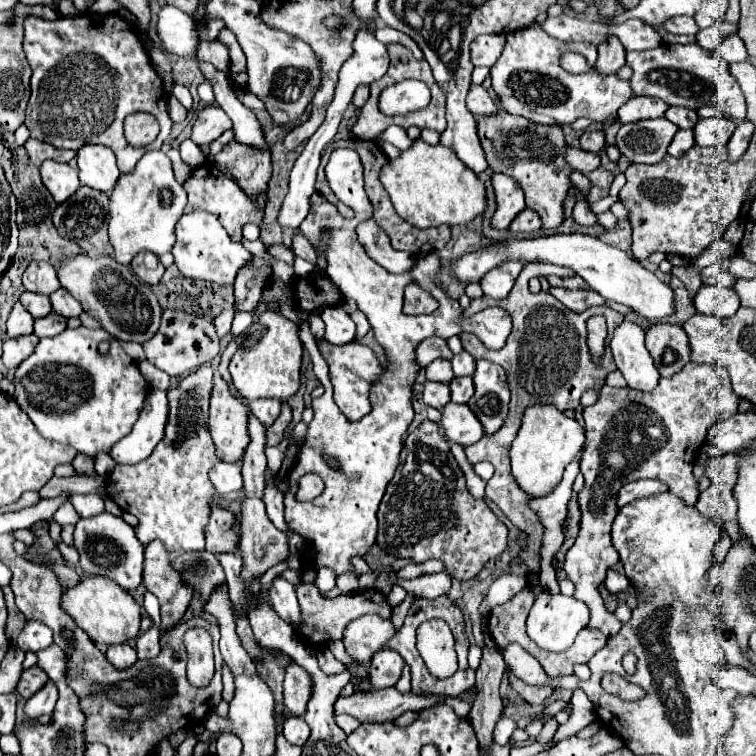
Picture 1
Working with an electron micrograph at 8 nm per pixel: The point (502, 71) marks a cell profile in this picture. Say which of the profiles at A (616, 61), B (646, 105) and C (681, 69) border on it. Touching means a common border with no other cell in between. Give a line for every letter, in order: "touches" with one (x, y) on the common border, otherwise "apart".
A: touches (596, 62)
B: touches (621, 106)
C: touches (631, 88)

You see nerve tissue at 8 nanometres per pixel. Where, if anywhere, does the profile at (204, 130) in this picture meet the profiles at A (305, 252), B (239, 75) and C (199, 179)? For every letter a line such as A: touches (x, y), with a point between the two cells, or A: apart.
A: apart
B: apart
C: apart

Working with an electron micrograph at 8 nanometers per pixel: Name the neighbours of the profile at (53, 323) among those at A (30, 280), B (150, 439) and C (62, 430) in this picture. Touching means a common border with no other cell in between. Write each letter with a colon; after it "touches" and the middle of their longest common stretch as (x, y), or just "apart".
A: apart
B: apart
C: touches (55, 335)

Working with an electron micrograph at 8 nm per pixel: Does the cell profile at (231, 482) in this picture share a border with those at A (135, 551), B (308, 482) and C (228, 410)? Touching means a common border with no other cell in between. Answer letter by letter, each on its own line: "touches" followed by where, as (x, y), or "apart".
A: apart
B: apart
C: touches (229, 462)

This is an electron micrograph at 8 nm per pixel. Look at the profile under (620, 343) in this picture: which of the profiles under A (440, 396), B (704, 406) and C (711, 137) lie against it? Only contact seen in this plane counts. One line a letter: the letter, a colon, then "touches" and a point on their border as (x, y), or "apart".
A: apart
B: touches (641, 391)
C: apart

